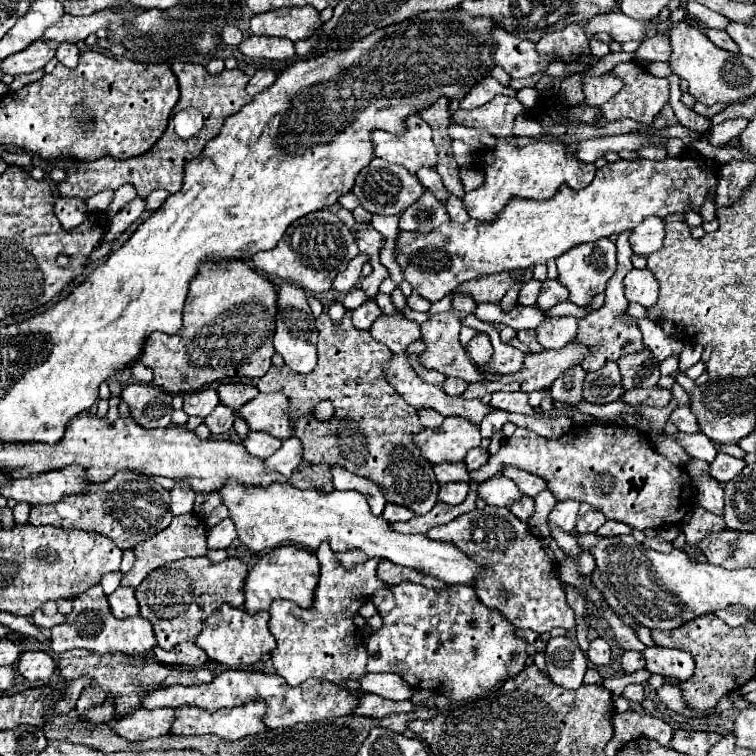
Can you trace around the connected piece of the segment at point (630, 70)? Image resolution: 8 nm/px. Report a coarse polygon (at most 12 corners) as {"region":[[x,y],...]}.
{"region":[[632,61],[616,65],[624,87],[598,125],[651,125],[668,103],[668,81]]}

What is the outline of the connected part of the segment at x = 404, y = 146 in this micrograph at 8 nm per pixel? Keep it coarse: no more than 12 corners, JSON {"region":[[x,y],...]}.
{"region":[[420,115],[396,137],[372,133],[374,153],[416,175],[436,165],[432,129]]}

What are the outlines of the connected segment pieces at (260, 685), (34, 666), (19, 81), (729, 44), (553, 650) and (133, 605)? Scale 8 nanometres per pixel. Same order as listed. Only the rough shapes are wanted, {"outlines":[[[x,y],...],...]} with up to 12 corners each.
{"outlines":[[[224,671],[200,687],[158,687],[144,709],[220,711],[264,701],[268,729],[350,715],[330,681]],[[42,651],[20,655],[16,669],[28,681],[48,681],[54,659]],[[42,69],[28,75],[16,75],[10,83],[12,91],[18,91],[26,85],[40,81]],[[706,29],[706,35],[720,49],[738,53],[738,45],[726,31]],[[570,637],[546,645],[546,675],[578,689],[588,669]],[[118,587],[108,595],[118,619],[138,615],[134,589]]]}

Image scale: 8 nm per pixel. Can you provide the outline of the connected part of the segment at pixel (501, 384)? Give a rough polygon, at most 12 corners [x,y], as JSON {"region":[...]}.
{"region":[[584,345],[526,355],[514,375],[468,383],[464,399],[548,389],[582,361]]}

